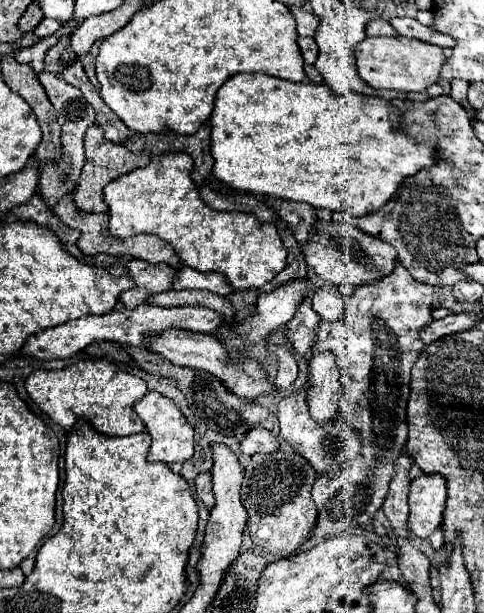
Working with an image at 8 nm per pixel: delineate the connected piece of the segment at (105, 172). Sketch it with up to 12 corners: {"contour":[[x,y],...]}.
{"contour":[[99,125],[85,133],[85,165],[75,205],[107,213],[103,187],[149,163],[107,141]]}

